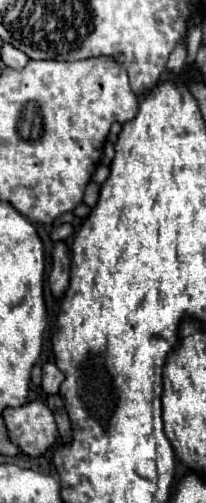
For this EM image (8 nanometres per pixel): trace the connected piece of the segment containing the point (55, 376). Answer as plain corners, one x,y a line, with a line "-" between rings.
47,362
47,364
43,366
43,384
41,384
43,390
45,390
47,394
57,394
61,382
63,382
61,370
59,370
55,364

